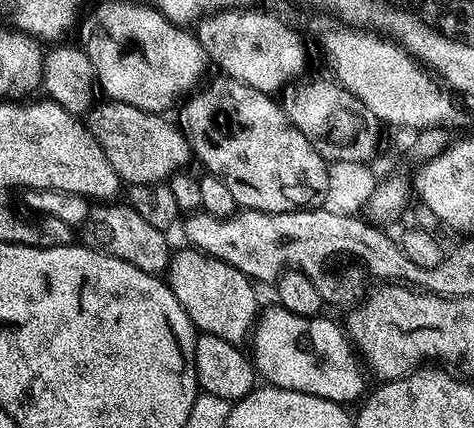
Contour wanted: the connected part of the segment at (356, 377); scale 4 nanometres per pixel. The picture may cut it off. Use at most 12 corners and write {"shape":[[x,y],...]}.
{"shape":[[263,310],[250,356],[278,389],[366,393],[345,326]]}

